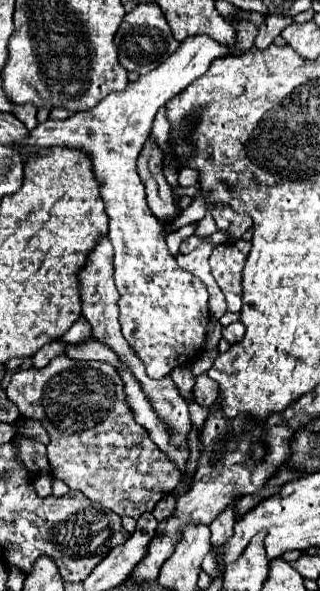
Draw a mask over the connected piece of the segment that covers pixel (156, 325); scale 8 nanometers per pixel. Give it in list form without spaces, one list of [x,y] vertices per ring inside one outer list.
[[[239,21],[239,23],[233,23],[233,27],[237,29],[237,37],[239,37],[235,49],[227,49],[227,47],[219,45],[217,41],[213,41],[207,35],[187,37],[179,45],[179,49],[171,57],[167,57],[167,61],[163,61],[151,73],[141,75],[137,81],[129,83],[127,89],[107,95],[103,101],[99,101],[99,105],[95,105],[95,109],[79,111],[79,113],[75,113],[75,115],[71,115],[63,121],[49,119],[45,123],[39,123],[29,133],[29,137],[25,141],[25,145],[69,147],[69,149],[79,149],[79,151],[89,155],[89,159],[93,163],[95,179],[99,181],[99,189],[101,189],[99,193],[101,193],[101,199],[105,203],[105,211],[107,211],[107,217],[109,217],[109,241],[113,243],[113,249],[115,249],[115,285],[121,293],[121,299],[119,299],[121,333],[129,341],[129,345],[135,349],[135,353],[143,359],[143,363],[147,367],[147,375],[151,379],[161,379],[163,375],[171,373],[171,369],[175,369],[179,365],[185,365],[185,363],[191,363],[195,357],[199,357],[199,353],[203,351],[203,345],[205,345],[205,333],[207,333],[207,323],[209,323],[209,307],[207,307],[207,289],[205,289],[205,285],[195,275],[181,269],[177,265],[175,257],[169,255],[167,245],[165,245],[163,225],[151,213],[151,209],[147,209],[145,187],[139,181],[135,163],[137,163],[137,157],[139,157],[145,141],[149,139],[151,125],[153,125],[153,119],[155,119],[159,107],[163,107],[171,97],[181,93],[183,87],[187,87],[197,77],[201,77],[209,69],[213,59],[225,57],[225,55],[237,55],[237,53],[243,53],[243,51],[253,47],[253,39],[257,35],[255,25]]]

